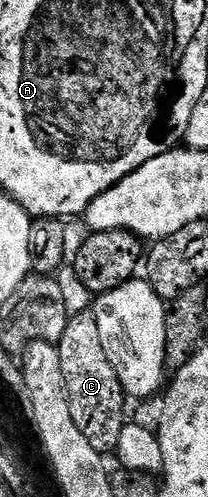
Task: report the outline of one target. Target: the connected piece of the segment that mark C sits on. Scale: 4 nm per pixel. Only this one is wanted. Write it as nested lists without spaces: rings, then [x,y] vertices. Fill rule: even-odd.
[[[94,310],[79,311],[68,318],[65,333],[61,333],[59,342],[59,356],[61,357],[61,373],[65,373],[65,389],[69,397],[69,409],[73,413],[73,421],[81,433],[85,433],[85,441],[93,445],[101,453],[114,452],[121,441],[121,429],[125,422],[123,416],[123,399],[125,392],[109,357],[105,357],[105,345],[101,345],[101,332],[97,329],[97,317]]]

